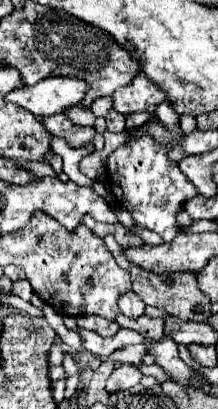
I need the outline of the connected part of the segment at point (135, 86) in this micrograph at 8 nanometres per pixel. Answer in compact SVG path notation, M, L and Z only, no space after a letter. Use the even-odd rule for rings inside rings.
M144 74L134 76L134 80L126 86L114 92L112 102L114 102L114 110L128 116L134 112L150 112L154 114L156 106L160 106L164 102L166 94L162 90L158 90Z

